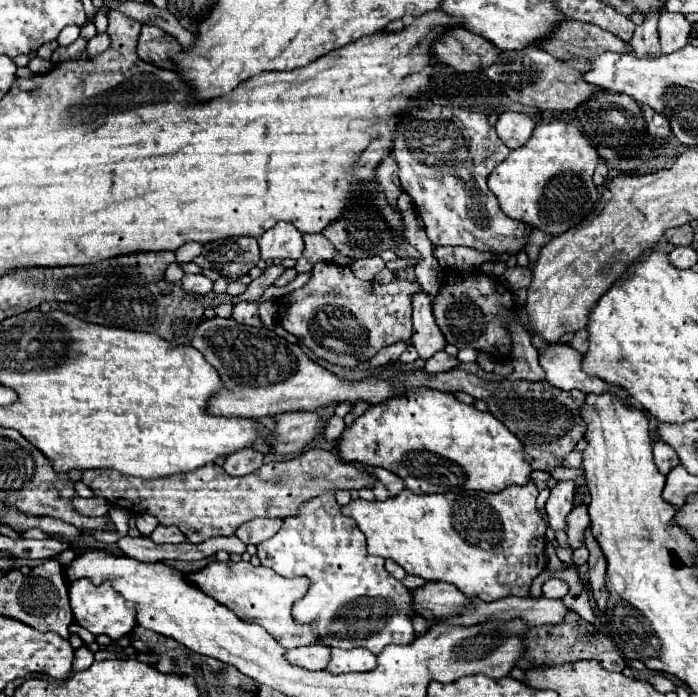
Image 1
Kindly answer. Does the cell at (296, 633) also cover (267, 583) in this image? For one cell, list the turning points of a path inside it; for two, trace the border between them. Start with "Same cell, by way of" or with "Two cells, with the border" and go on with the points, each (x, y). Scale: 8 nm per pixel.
Same cell, by way of (281, 609)

